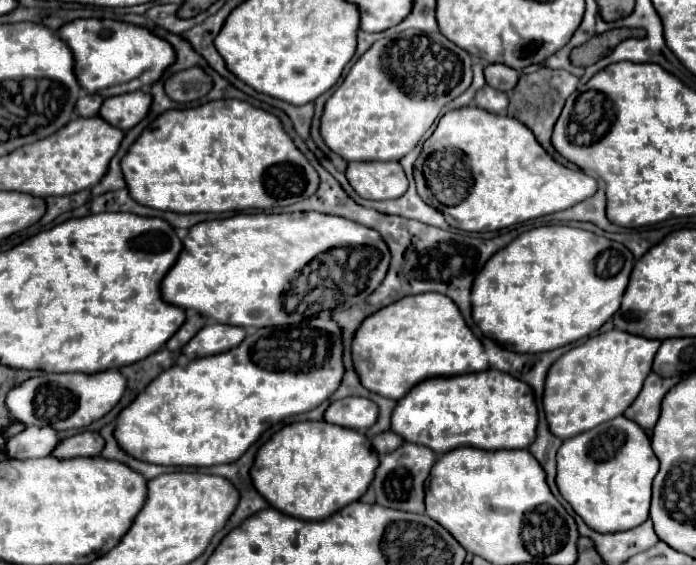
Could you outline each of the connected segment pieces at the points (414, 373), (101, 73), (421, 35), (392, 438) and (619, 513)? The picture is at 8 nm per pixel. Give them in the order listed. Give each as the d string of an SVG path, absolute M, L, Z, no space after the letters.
M440 294L406 296L366 316L352 338L352 364L364 388L400 400L412 386L434 376L456 376L486 370L486 352L470 332L456 304Z
M74 20L58 30L60 38L74 54L74 74L80 86L90 94L118 96L134 90L148 90L158 76L174 62L174 48L166 40L150 34L146 28L116 20Z
M404 30L396 40L380 38L326 100L320 136L346 162L400 160L414 150L440 110L470 84L472 56L440 32Z
M388 430L388 432L380 432L380 434L376 434L376 436L372 438L372 448L382 456L382 454L392 452L394 448L398 448L402 442L404 442L404 440L398 438L398 434L394 434L394 432Z
M618 416L590 432L582 432L582 436L564 440L556 462L556 486L562 498L594 532L624 532L648 518L650 488L658 472L658 458L650 448L648 434L632 420Z

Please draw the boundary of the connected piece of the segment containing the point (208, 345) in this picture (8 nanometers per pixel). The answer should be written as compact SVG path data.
M208 324L182 348L182 354L188 360L202 358L208 354L220 354L224 350L238 346L244 338L246 338L244 328L234 328L226 324Z

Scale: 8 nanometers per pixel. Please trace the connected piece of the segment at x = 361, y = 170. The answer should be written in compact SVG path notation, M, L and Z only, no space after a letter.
M398 162L348 164L346 178L356 194L366 200L394 200L408 188L406 174Z

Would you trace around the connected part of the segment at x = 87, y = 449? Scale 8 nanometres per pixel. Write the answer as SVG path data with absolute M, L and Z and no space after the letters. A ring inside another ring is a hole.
M80 432L70 438L64 438L52 450L50 456L58 458L58 460L78 458L78 456L94 456L94 454L100 454L102 446L104 446L104 440L96 432Z

